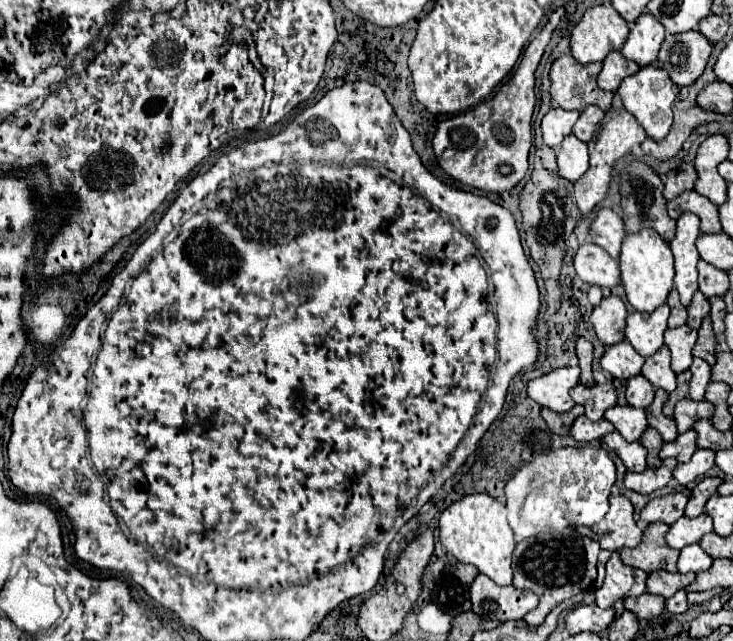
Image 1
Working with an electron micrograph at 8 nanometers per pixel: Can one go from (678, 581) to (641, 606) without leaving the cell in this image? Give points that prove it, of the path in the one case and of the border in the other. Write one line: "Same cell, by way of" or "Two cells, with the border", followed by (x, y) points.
Two cells, with the border (648, 592), (654, 593), (655, 595), (660, 595), (661, 597), (664, 597), (666, 600)

